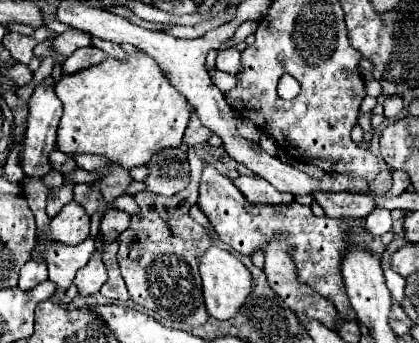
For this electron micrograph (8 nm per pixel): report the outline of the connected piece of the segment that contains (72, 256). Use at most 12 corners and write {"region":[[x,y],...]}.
{"region":[[93,238],[79,246],[55,244],[47,256],[49,280],[61,296],[95,252]]}

